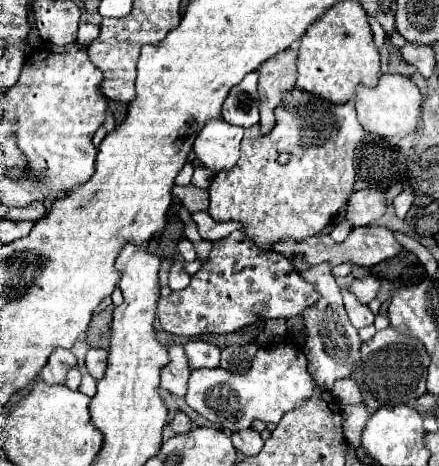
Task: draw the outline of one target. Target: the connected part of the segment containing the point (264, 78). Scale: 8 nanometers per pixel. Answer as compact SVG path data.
M286 49L276 57L264 61L258 69L258 95L260 95L260 127L268 133L274 125L274 109L280 105L284 91L296 83L296 49Z

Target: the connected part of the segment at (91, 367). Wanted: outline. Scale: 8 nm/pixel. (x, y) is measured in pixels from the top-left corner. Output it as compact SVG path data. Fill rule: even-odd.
M90 349L86 355L86 367L88 373L94 379L102 379L104 371L106 371L106 359L108 359L108 351L106 349Z

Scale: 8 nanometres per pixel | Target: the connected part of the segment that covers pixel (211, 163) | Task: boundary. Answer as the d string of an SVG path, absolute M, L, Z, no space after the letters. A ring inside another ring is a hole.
M222 117L208 119L194 141L196 157L214 173L230 169L238 161L238 149L244 129L226 123Z

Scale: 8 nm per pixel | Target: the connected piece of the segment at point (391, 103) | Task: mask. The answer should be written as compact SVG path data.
M384 73L378 79L376 87L358 85L356 87L356 113L362 127L378 137L384 137L388 141L398 141L412 129L420 127L420 91L414 85L414 81L406 75L392 75Z

